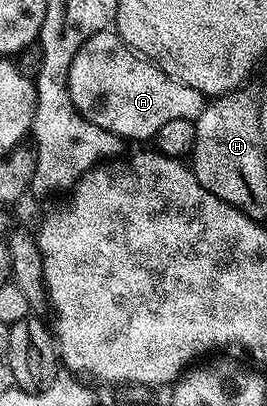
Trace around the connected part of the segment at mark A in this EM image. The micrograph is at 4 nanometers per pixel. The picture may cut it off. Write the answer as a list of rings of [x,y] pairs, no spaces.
[[[107,29],[88,37],[88,41],[80,45],[70,72],[66,74],[66,87],[78,112],[92,125],[100,125],[100,129],[108,129],[124,141],[150,141],[156,129],[168,121],[177,121],[179,117],[198,119],[204,106],[203,95],[165,75],[155,63],[141,58],[123,39],[114,29]]]

